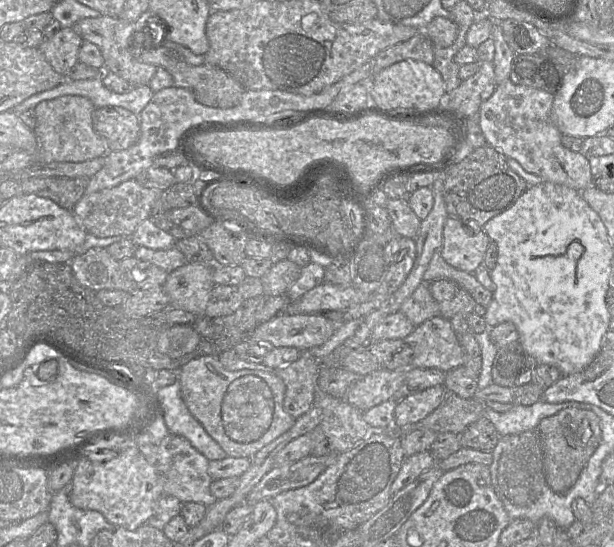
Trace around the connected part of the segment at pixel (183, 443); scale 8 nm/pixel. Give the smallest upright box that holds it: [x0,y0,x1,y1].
[137,433,217,507]

